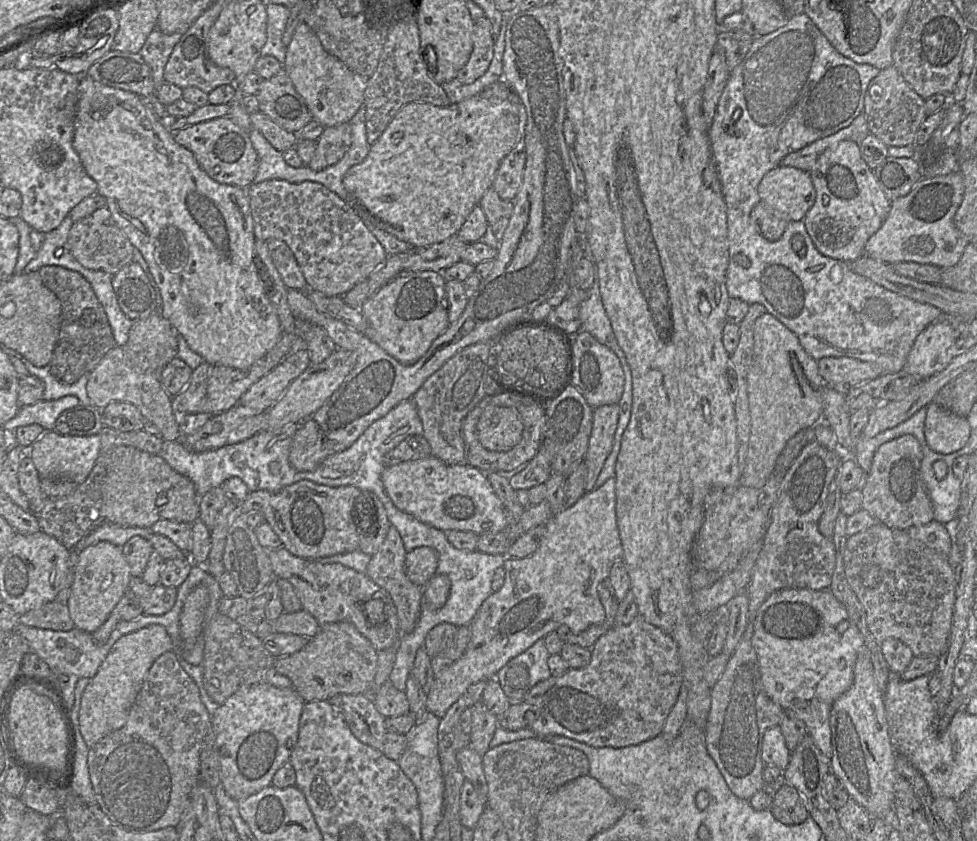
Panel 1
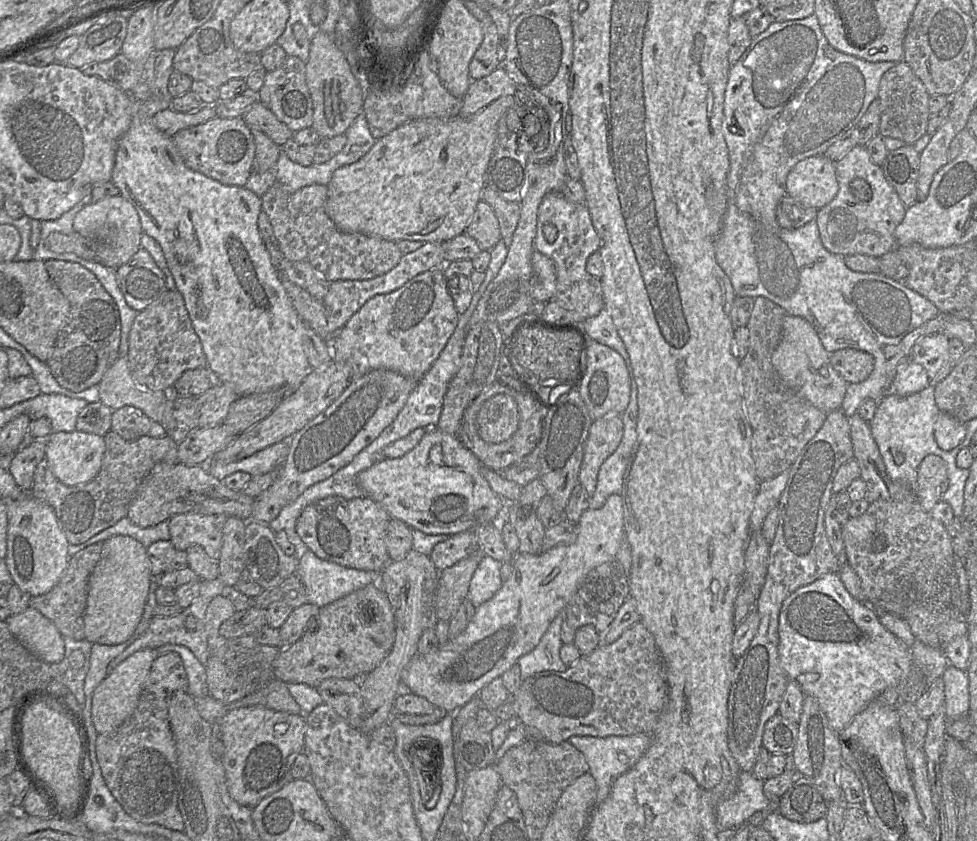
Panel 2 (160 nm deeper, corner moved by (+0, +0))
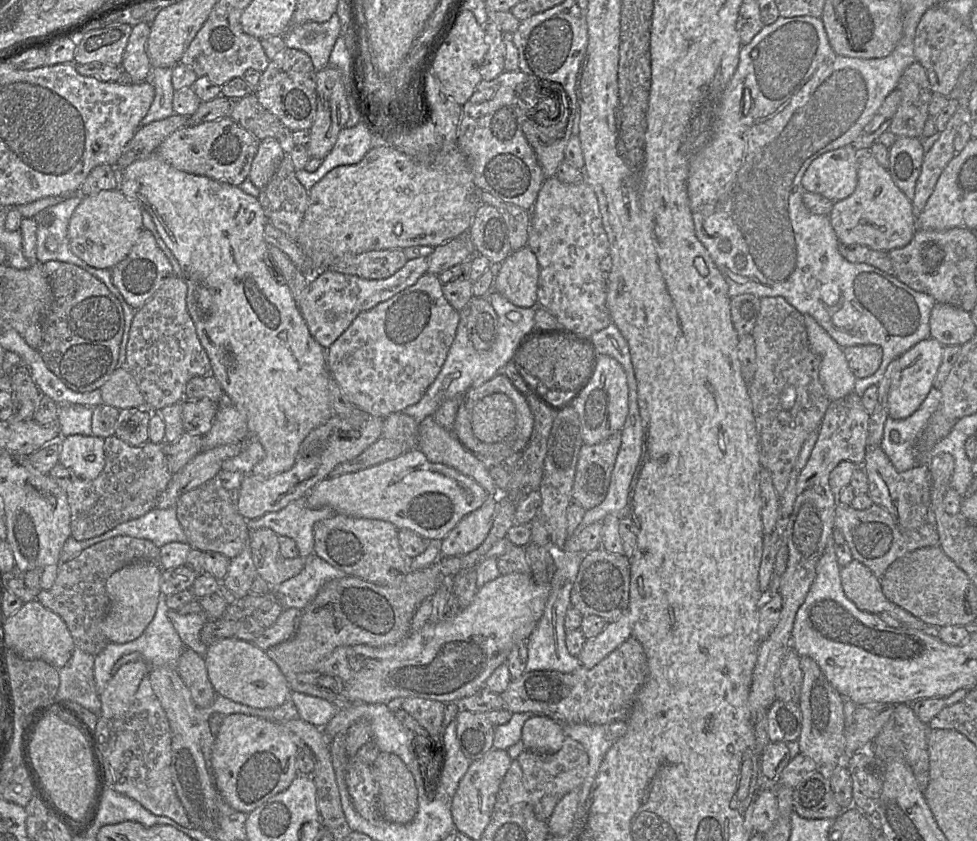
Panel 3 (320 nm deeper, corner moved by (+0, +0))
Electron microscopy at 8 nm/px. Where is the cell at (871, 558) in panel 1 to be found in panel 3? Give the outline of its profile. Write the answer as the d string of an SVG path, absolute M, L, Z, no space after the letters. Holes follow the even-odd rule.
M837 503L834 526L841 531L853 559L869 568L879 579L895 561L905 554L919 548L939 546L936 525L927 521L918 529L904 530L897 525L889 511L874 503L866 510L856 510L851 505Z

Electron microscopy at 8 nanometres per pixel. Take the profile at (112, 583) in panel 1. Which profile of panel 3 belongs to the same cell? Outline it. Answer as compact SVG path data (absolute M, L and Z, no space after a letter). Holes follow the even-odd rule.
M138 561L114 572L106 582L110 599L102 631L111 643L127 643L137 639L153 620L161 593L160 578L163 569L151 562Z

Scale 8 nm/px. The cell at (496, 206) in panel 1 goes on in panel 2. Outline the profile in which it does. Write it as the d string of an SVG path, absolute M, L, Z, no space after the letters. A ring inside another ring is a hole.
M488 186L482 189L481 200L487 202L493 209L498 219L501 238L509 247L520 218L520 203L506 201Z

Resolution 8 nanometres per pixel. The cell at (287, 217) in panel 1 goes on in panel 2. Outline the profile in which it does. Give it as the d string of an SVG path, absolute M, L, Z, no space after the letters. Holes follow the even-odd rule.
M312 184L292 193L288 210L295 229L302 236L312 267L328 282L369 280L393 269L402 252L396 242L362 233L344 233L336 228L326 213L327 185Z

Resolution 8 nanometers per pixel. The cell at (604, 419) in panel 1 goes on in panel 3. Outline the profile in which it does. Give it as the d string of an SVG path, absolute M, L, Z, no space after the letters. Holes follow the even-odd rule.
M616 432L604 441L587 445L583 444L578 462L572 488L572 501L581 505L585 510L590 510L603 502L611 480L611 473L621 446L621 432Z

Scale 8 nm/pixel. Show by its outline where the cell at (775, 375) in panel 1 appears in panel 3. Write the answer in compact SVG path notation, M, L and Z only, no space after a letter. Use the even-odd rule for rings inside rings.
M804 315L810 349L820 359L819 379L830 401L854 391L855 376L851 372L843 348L808 315Z

